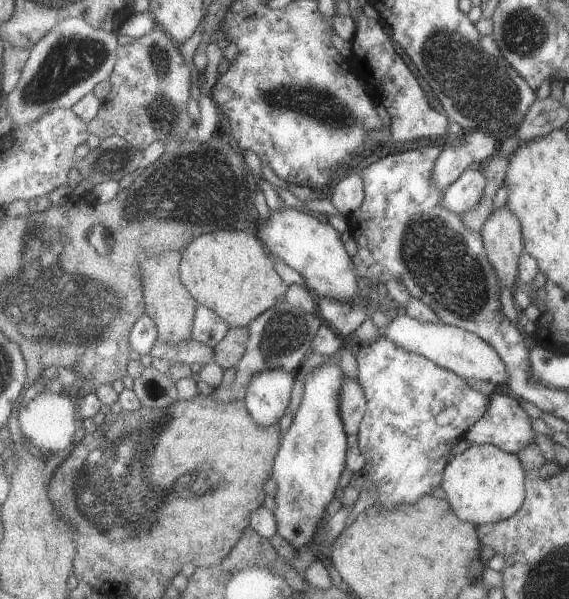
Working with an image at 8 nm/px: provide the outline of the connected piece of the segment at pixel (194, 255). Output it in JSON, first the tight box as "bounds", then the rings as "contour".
{"bounds":[182,230,290,327],"contour":[[[227,230],[197,238],[185,252],[182,275],[200,304],[215,310],[232,327],[249,327],[263,313],[287,301],[290,291],[257,231]]]}

